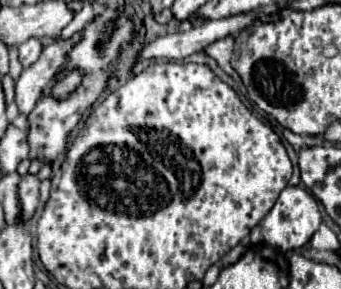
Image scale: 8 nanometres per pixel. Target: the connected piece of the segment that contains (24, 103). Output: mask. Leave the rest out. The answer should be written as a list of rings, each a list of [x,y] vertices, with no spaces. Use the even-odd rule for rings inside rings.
[[[76,34],[72,40],[66,40],[66,42],[52,40],[48,46],[44,46],[40,58],[20,74],[20,78],[16,80],[16,106],[22,114],[30,114],[40,94],[50,86],[52,76],[64,64],[68,50],[78,40],[80,40],[80,34]]]

